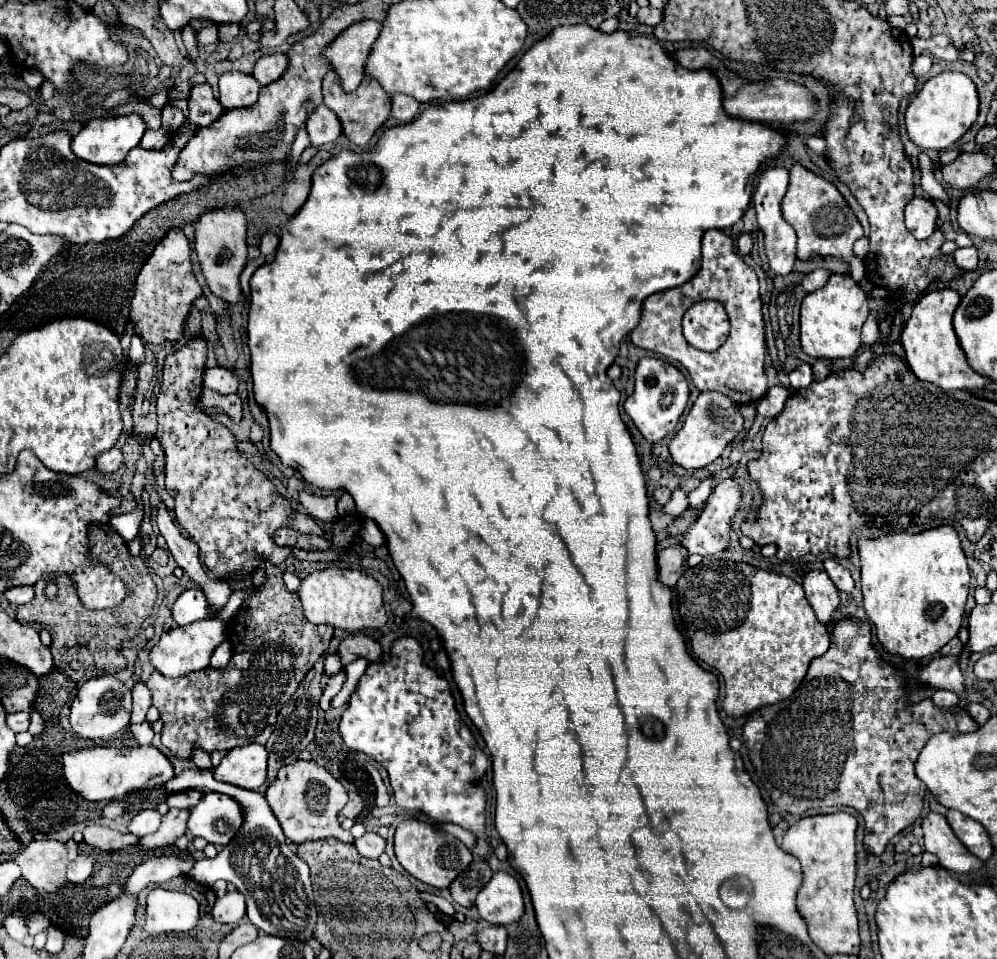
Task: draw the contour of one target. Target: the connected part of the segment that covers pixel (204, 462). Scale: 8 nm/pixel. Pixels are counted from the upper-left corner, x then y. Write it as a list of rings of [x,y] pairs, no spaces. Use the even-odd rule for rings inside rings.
[[[193,336],[181,350],[167,356],[163,366],[163,378],[161,378],[161,392],[157,398],[157,440],[161,442],[167,458],[167,470],[165,470],[165,486],[169,490],[177,490],[175,496],[175,516],[177,522],[187,530],[189,538],[197,542],[199,546],[199,560],[207,566],[207,570],[219,578],[219,580],[231,580],[233,574],[249,574],[265,560],[279,566],[287,556],[295,556],[299,560],[309,562],[321,562],[329,560],[325,558],[327,552],[305,552],[297,548],[281,548],[273,542],[273,532],[279,528],[295,528],[303,534],[317,534],[325,536],[325,530],[315,526],[311,516],[303,516],[301,512],[293,510],[291,504],[275,490],[275,486],[267,480],[263,472],[259,472],[245,454],[237,450],[235,436],[229,428],[225,428],[219,422],[213,422],[209,416],[197,410],[197,400],[201,394],[201,380],[207,360],[207,346],[201,336]]]

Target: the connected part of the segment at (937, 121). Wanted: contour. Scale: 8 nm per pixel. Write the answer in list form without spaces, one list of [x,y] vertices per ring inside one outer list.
[[[941,72],[929,78],[919,90],[917,98],[907,108],[907,132],[909,138],[923,150],[945,150],[955,144],[977,120],[979,96],[975,82],[963,72]]]

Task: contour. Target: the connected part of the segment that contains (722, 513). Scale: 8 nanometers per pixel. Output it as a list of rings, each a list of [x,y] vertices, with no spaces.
[[[731,478],[713,488],[699,520],[683,536],[681,544],[689,550],[689,554],[709,556],[727,550],[731,518],[735,516],[739,502],[741,488]]]

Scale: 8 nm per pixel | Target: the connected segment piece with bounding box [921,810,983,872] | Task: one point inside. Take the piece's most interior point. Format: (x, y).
(939, 839)

